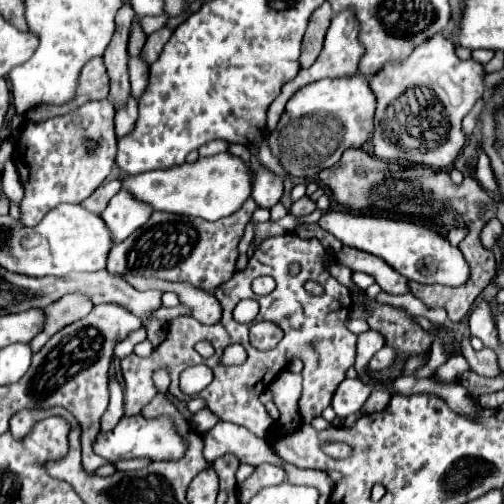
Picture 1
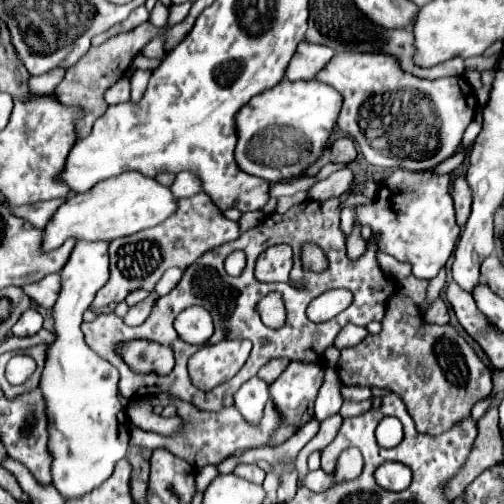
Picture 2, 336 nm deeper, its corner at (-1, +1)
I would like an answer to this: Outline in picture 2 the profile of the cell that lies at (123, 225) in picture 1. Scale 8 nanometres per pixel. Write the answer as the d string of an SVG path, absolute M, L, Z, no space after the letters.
M100 241L76 243L60 273L62 293L52 309L56 341L52 349L48 349L40 387L48 413L48 449L54 457L52 483L62 497L84 495L104 483L112 475L116 461L120 461L128 449L130 423L126 407L120 403L119 372L86 345L80 331L82 313L110 277L108 247L110 243Z

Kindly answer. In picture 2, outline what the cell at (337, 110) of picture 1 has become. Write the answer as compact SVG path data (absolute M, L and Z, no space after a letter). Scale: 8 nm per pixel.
M282 79L280 85L252 97L236 115L238 129L238 145L236 145L236 161L240 169L248 175L262 177L270 183L292 181L306 175L306 169L312 167L324 153L330 133L336 127L336 115L340 115L340 93L334 87L328 87L320 81L288 81Z

